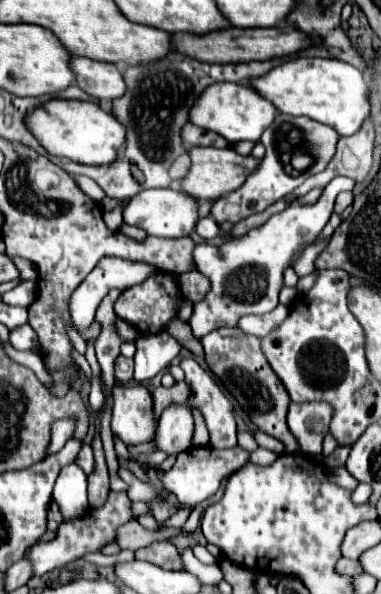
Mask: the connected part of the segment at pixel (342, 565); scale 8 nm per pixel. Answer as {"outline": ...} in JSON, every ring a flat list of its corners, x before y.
{"outline":[[341,558,339,560,339,564,337,564,337,572,343,572,343,574,349,574,349,576,359,576,359,574,363,574,365,570,361,568,361,562,357,562,357,560,347,560,347,558]]}

